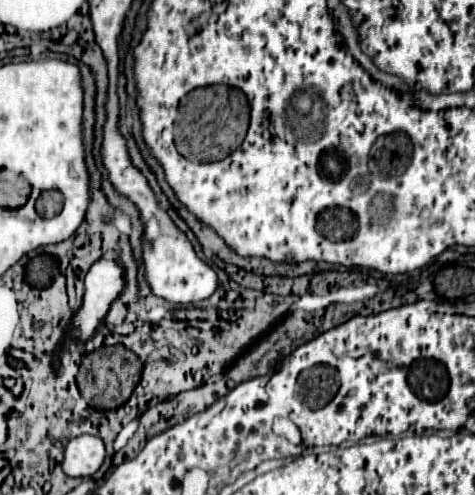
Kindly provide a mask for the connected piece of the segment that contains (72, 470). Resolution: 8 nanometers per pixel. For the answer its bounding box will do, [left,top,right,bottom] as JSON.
[62,434,106,478]

